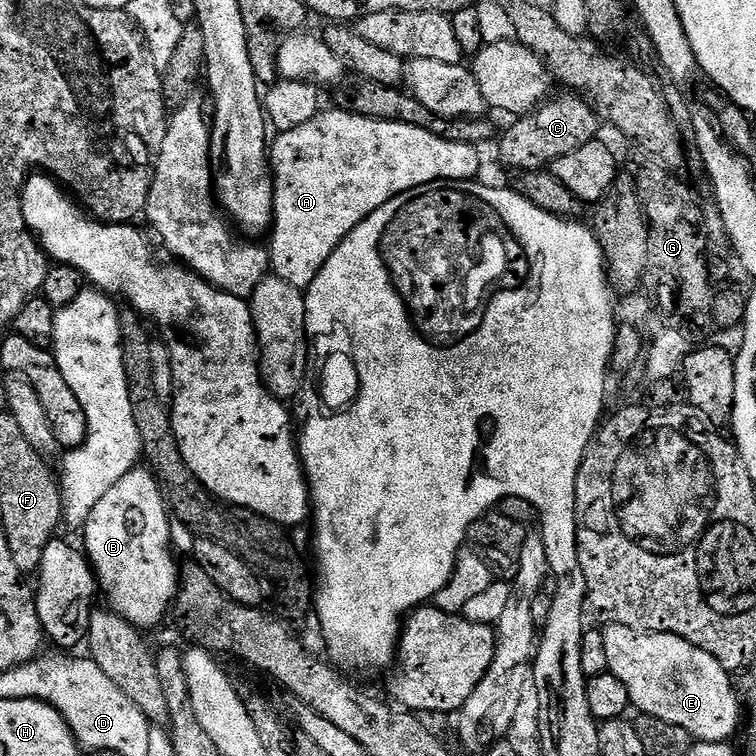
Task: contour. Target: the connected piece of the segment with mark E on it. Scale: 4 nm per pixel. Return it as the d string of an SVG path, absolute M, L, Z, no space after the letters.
M609 624L603 631L607 671L623 686L631 707L637 708L637 713L666 722L681 733L689 732L693 736L691 739L696 742L719 744L731 741L731 736L740 724L740 708L736 705L738 692L733 677L709 652L704 652L669 632L635 632L617 624Z

